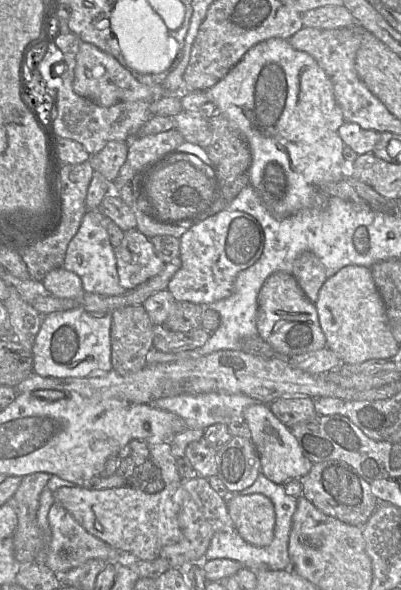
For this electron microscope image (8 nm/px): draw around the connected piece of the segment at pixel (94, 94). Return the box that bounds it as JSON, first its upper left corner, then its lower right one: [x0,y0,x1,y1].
[73,42,171,107]

